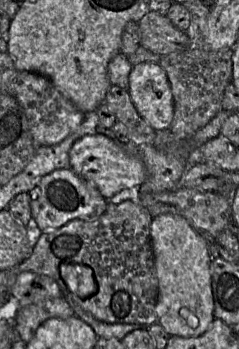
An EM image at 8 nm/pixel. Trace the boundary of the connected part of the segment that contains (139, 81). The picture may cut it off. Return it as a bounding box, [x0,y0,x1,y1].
[128,62,174,130]

